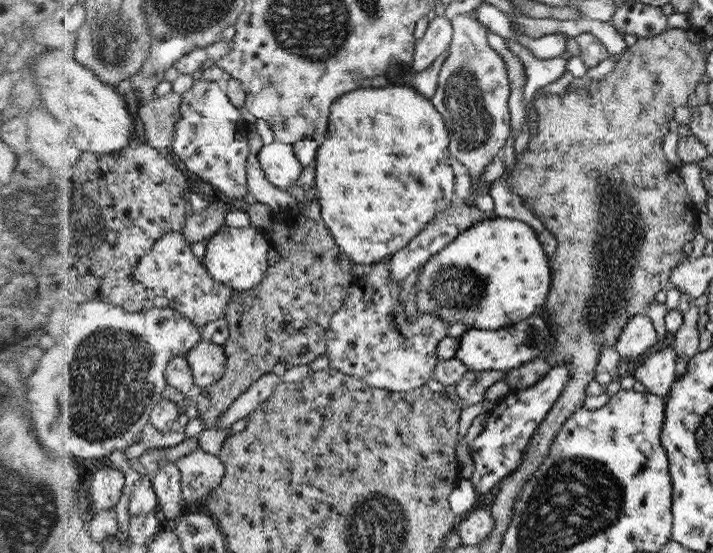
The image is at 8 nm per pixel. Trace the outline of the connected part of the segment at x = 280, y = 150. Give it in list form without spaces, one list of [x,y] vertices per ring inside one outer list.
[[[274,141],[264,145],[258,154],[267,178],[279,188],[288,191],[304,174],[304,164],[296,155],[295,146]]]

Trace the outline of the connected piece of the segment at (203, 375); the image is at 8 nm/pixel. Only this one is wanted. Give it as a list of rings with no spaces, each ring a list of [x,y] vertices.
[[[203,340],[188,354],[190,366],[199,389],[209,388],[224,377],[229,365],[229,356],[225,345]]]

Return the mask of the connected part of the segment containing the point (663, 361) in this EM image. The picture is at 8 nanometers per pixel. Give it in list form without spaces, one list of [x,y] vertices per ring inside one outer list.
[[[673,346],[660,349],[648,356],[639,366],[636,365],[635,372],[630,376],[642,382],[648,392],[666,397],[677,378],[674,371],[675,360],[676,352]]]

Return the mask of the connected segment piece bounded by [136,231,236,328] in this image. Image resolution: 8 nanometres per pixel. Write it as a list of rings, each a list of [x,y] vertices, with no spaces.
[[[183,231],[172,232],[164,236],[157,242],[152,253],[148,254],[136,267],[136,278],[138,278],[138,282],[152,288],[159,296],[165,296],[169,300],[170,307],[179,310],[184,316],[204,328],[208,323],[228,316],[230,303],[232,303],[236,290],[234,287],[216,280],[216,277],[212,277],[208,267],[200,263],[201,258],[198,258],[194,248],[195,245],[186,238]]]

